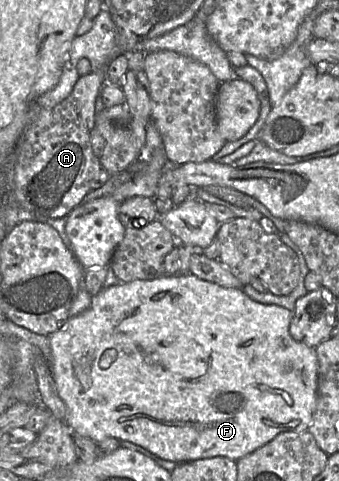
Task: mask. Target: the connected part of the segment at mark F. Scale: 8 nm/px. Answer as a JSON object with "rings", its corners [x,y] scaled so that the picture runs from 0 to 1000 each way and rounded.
{"rings":[[[522,570],[510,574],[478,574],[472,578],[425,584],[395,582],[378,588],[348,588],[339,595],[319,599],[301,599],[301,603],[271,617],[265,636],[242,651],[204,659],[177,682],[156,694],[145,696],[145,709],[150,717],[150,771],[156,778],[156,790],[165,802],[165,811],[174,827],[192,842],[198,857],[198,886],[212,894],[221,906],[263,911],[280,921],[304,917],[313,911],[333,909],[351,917],[378,917],[392,923],[410,925],[460,948],[516,960],[519,965],[572,958],[584,954],[628,952],[628,950],[670,950],[690,956],[693,960],[717,952],[726,946],[764,933],[785,921],[805,915],[820,902],[835,898],[897,898],[906,896],[920,873],[932,850],[935,838],[935,805],[938,805],[938,765],[941,753],[932,736],[932,726],[906,719],[870,707],[853,688],[855,672],[864,659],[864,649],[841,638],[820,634],[794,634],[764,630],[740,622],[711,599],[667,599],[637,588],[617,586],[590,580],[566,570]]]}

